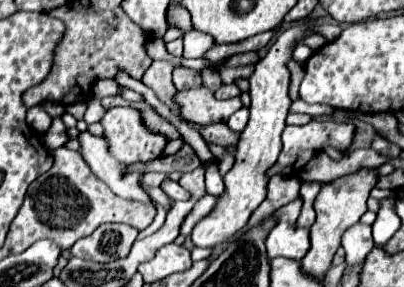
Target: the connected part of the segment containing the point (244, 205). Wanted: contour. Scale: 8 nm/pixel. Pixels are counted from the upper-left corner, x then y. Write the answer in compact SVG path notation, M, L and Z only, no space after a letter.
M306 21L302 25L292 25L288 27L276 43L268 49L266 57L262 57L256 63L256 71L250 75L250 121L246 129L240 135L240 141L236 145L236 163L234 167L226 173L224 183L226 191L220 195L218 207L210 215L206 215L192 231L192 243L196 247L216 247L220 243L226 243L238 229L242 229L252 215L252 211L266 199L266 169L278 159L282 151L282 129L286 125L286 115L290 111L292 99L288 97L288 87L290 87L290 69L288 61L292 59L294 47L306 37L306 33L314 27L314 21Z

